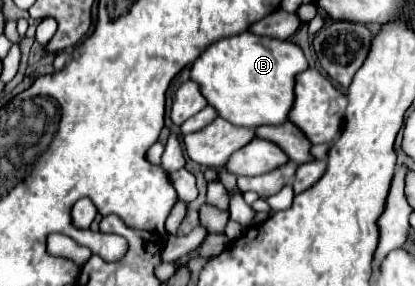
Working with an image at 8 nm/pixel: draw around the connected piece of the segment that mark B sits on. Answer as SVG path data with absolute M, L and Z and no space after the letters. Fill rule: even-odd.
M241 32L225 36L207 46L191 64L191 80L199 84L207 104L217 110L221 118L235 126L257 128L263 124L287 122L287 110L293 104L295 74L307 70L303 50L290 40L277 40Z

